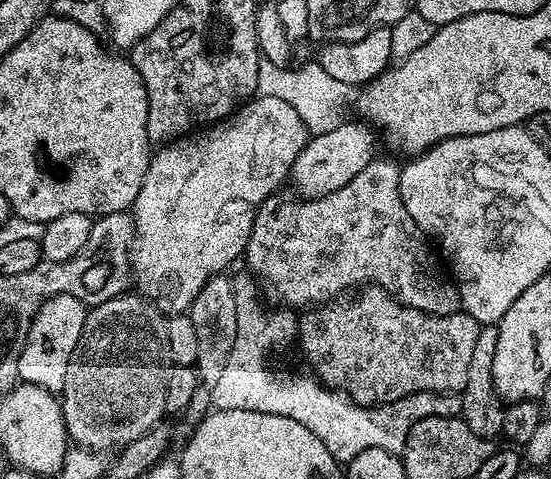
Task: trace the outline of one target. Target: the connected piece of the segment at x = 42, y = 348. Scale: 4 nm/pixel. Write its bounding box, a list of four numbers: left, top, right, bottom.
[17,294,86,394]

